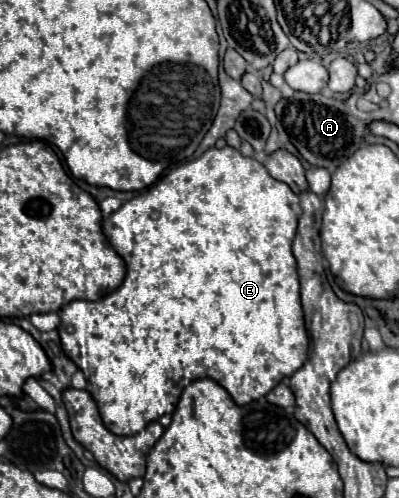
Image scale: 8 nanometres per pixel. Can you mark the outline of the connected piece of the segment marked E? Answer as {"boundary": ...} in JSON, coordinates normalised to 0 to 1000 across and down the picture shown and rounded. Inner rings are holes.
{"boundary":[[[536,295],[536,299],[521,299],[491,323],[461,327],[441,335],[436,343],[426,343],[391,371],[371,376],[366,388],[341,392],[336,400],[316,404],[296,424],[286,424],[256,448],[261,472],[271,476],[276,492],[291,500],[291,508],[311,520],[321,536],[311,568],[251,604],[180,604],[160,620],[150,620],[145,633],[155,649],[145,657],[145,669],[150,669],[160,709],[211,749],[221,765],[216,785],[241,805],[261,853],[286,873],[341,873],[371,849],[396,845],[416,829],[431,829],[441,821],[456,781],[476,773],[481,765],[526,757],[581,793],[591,813],[622,813],[627,805],[662,797],[712,757],[742,749],[762,733],[777,685],[772,685],[772,669],[762,657],[762,633],[752,616],[752,572],[747,572],[747,548],[742,548],[742,520],[732,512],[732,480],[742,472],[742,452],[747,452],[752,432],[757,432],[752,400],[727,384],[717,367],[682,359],[662,331],[652,331],[632,315],[602,311],[602,303],[581,295],[561,295],[561,299]]]}

